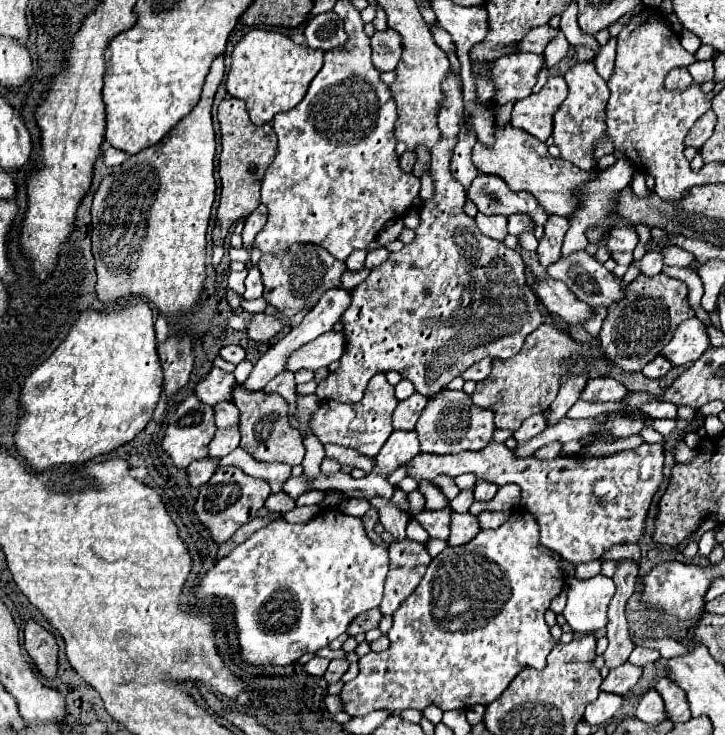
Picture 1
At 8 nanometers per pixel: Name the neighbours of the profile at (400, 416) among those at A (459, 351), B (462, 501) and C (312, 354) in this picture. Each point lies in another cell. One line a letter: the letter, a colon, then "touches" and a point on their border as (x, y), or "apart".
A: touches (422, 395)
B: apart
C: apart

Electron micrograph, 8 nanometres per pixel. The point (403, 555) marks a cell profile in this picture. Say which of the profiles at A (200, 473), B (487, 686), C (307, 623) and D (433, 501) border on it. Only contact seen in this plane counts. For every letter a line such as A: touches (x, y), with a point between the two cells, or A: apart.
A: apart
B: touches (414, 588)
C: touches (385, 578)
D: apart

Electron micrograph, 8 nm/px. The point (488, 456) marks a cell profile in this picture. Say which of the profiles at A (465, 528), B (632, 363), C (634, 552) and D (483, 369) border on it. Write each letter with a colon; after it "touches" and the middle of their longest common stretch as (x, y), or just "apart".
A: apart
B: apart
C: touches (616, 544)
D: apart

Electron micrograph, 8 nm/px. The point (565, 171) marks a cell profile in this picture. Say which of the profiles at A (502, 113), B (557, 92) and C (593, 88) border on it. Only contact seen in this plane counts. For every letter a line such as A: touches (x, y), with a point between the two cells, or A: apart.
A: touches (501, 126)
B: touches (527, 132)
C: touches (574, 164)

